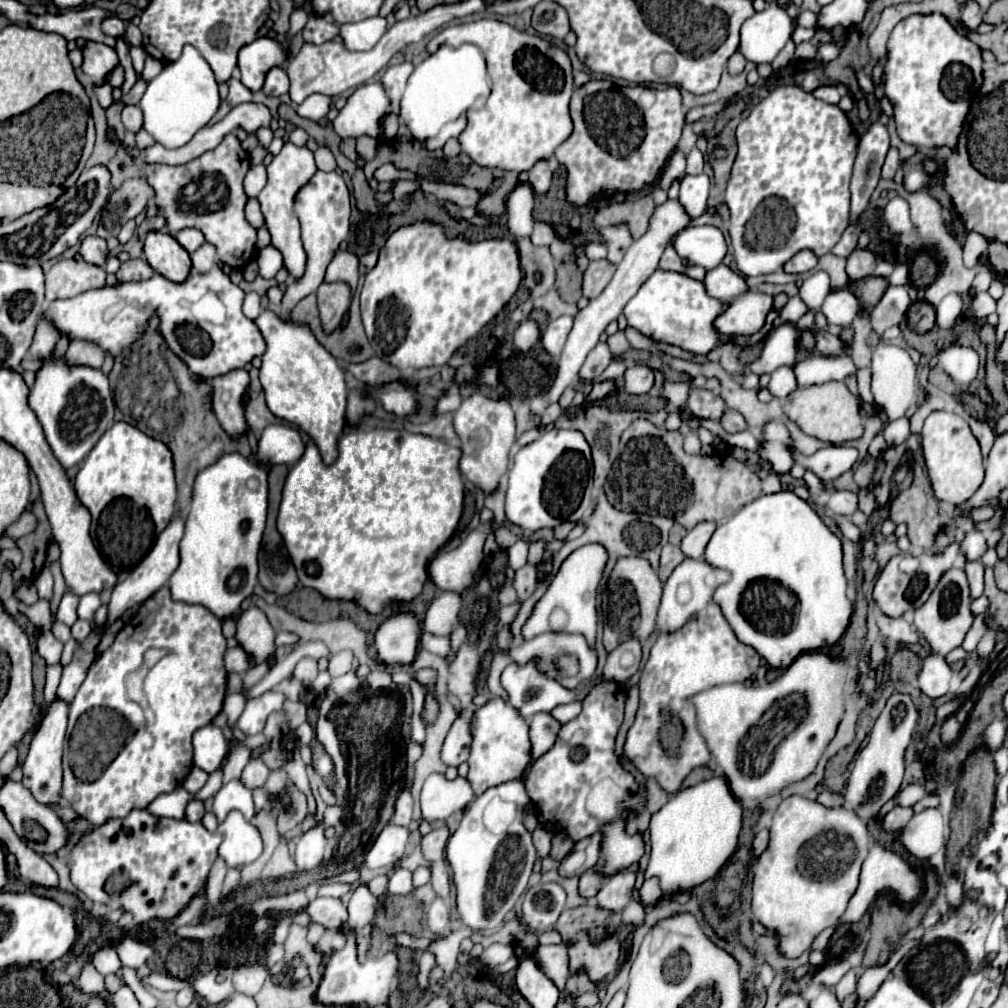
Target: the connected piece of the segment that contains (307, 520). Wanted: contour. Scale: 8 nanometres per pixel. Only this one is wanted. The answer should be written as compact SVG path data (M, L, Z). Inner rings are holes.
M357 429L349 431L339 437L339 455L331 465L325 465L319 457L319 451L313 443L305 447L305 455L299 463L293 465L285 479L283 487L283 499L277 515L277 531L283 537L283 543L287 547L287 553L297 569L297 577L305 587L311 587L319 591L327 599L349 599L357 601L361 607L365 607L369 613L381 613L385 607L393 603L407 603L415 599L421 593L421 587L427 579L427 559L435 555L437 549L441 549L451 535L457 529L457 523L463 513L463 479L459 473L459 449L447 445L441 439L433 439L427 435L415 435L409 431L397 431L397 429Z

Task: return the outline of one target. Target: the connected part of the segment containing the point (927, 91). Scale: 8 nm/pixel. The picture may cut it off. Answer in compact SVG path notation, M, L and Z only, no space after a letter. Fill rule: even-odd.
M939 13L911 15L893 29L883 71L883 91L893 105L899 137L927 149L943 145L955 149L971 101L979 95L983 81L981 49Z

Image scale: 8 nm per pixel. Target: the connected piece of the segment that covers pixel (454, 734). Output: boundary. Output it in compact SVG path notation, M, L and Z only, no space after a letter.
M463 711L461 717L455 719L443 749L441 749L441 759L447 767L459 767L463 761L469 757L469 747L471 747L471 731L469 731L469 715Z

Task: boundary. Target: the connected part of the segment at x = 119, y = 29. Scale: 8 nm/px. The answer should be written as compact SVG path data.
M109 17L103 21L103 33L105 35L111 35L111 37L123 37L125 35L125 25L121 19L115 19L115 17Z

